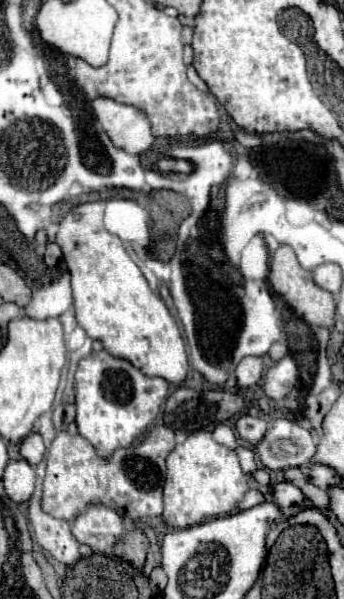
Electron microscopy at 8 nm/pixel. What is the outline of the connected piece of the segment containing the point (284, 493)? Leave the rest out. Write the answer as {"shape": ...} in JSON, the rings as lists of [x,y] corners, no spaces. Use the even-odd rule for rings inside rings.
{"shape":[[[284,481],[274,487],[274,501],[278,503],[278,507],[286,509],[290,505],[300,505],[304,501],[304,493],[296,485]]]}

